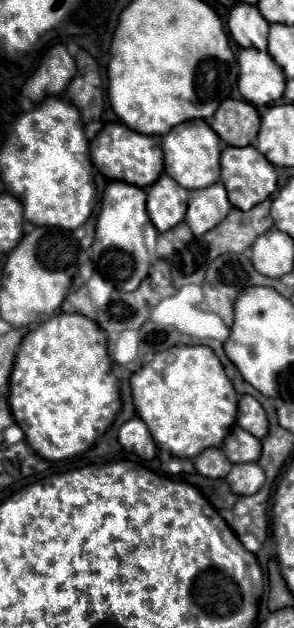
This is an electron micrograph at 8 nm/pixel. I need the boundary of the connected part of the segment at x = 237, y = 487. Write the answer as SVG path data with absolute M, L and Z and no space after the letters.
M247 462L247 464L233 464L227 482L231 486L231 492L237 496L247 496L255 494L263 482L265 482L265 472L257 462Z

